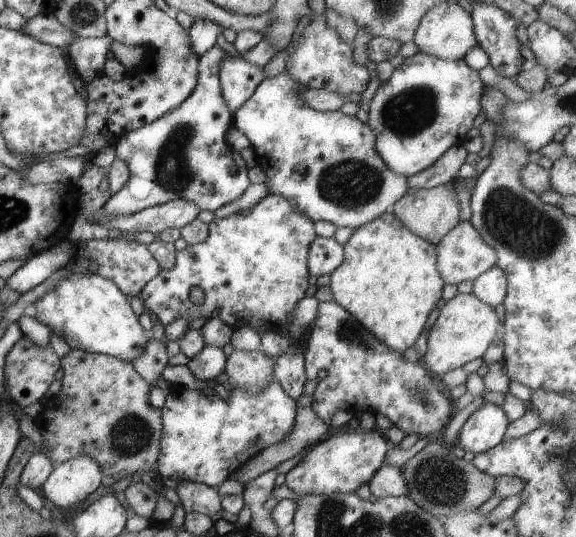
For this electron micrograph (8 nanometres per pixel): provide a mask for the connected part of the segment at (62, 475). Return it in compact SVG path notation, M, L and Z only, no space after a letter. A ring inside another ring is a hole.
M82 454L53 465L50 476L42 484L42 494L60 508L68 508L82 502L88 494L100 486L100 466L96 460Z

